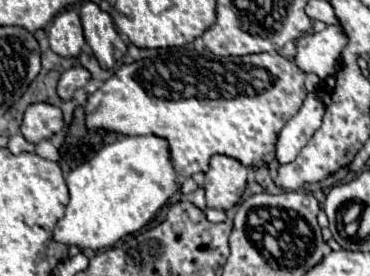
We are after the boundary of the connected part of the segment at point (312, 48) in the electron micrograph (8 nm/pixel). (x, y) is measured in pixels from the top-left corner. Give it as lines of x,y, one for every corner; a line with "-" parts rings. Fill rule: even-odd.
339,24
327,26
323,32
305,34
297,40
295,62
303,72
315,72
321,80
339,70
341,52
347,46
347,36

